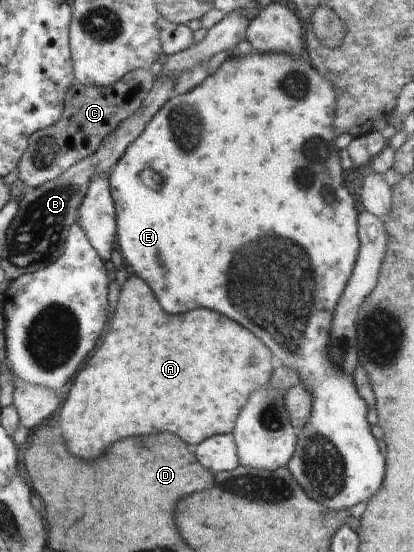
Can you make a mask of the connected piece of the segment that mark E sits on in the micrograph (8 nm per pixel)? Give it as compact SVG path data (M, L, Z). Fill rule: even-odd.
M257 53L249 55L240 55L238 57L231 56L226 59L215 72L211 75L207 75L207 78L195 88L189 90L185 94L180 94L179 96L174 96L167 99L163 106L150 118L149 122L145 125L143 132L127 147L127 150L123 153L123 156L113 165L113 168L109 172L108 181L110 182L110 193L113 197L114 207L116 208L116 242L118 244L119 250L122 252L123 258L126 260L126 264L130 265L133 270L136 271L137 275L141 276L143 280L147 280L153 288L153 292L157 294L161 306L165 312L169 314L183 314L187 310L197 309L197 306L201 308L211 308L211 310L217 310L233 320L237 320L241 326L245 326L247 330L251 330L259 340L263 340L263 344L277 356L276 362L285 366L287 369L291 369L295 372L297 378L301 378L302 384L309 392L312 397L312 407L309 420L302 426L297 432L297 444L295 449L295 454L291 457L291 460L287 463L287 468L290 470L290 473L293 475L293 478L297 481L297 484L309 494L309 498L313 498L315 502L325 506L326 509L331 509L334 511L342 511L355 506L357 502L365 500L365 498L371 498L379 487L384 479L384 474L386 471L386 462L384 461L383 456L379 452L379 447L377 446L377 440L374 439L373 434L371 433L370 424L367 423L366 414L368 412L368 406L366 402L361 398L361 395L358 393L357 387L354 383L354 378L351 373L348 373L345 369L342 369L342 366L332 359L332 356L329 354L329 349L332 346L331 338L331 329L333 322L334 311L336 310L337 302L340 301L341 295L343 294L345 285L347 284L350 274L353 272L353 267L357 258L357 253L360 247L360 240L358 237L358 210L355 207L355 201L347 187L345 187L344 178L343 178L343 169L339 162L339 149L336 145L337 134L334 133L333 124L336 112L336 92L335 88L332 85L332 82L321 76L317 69L306 59L305 55L290 55L285 53Z

